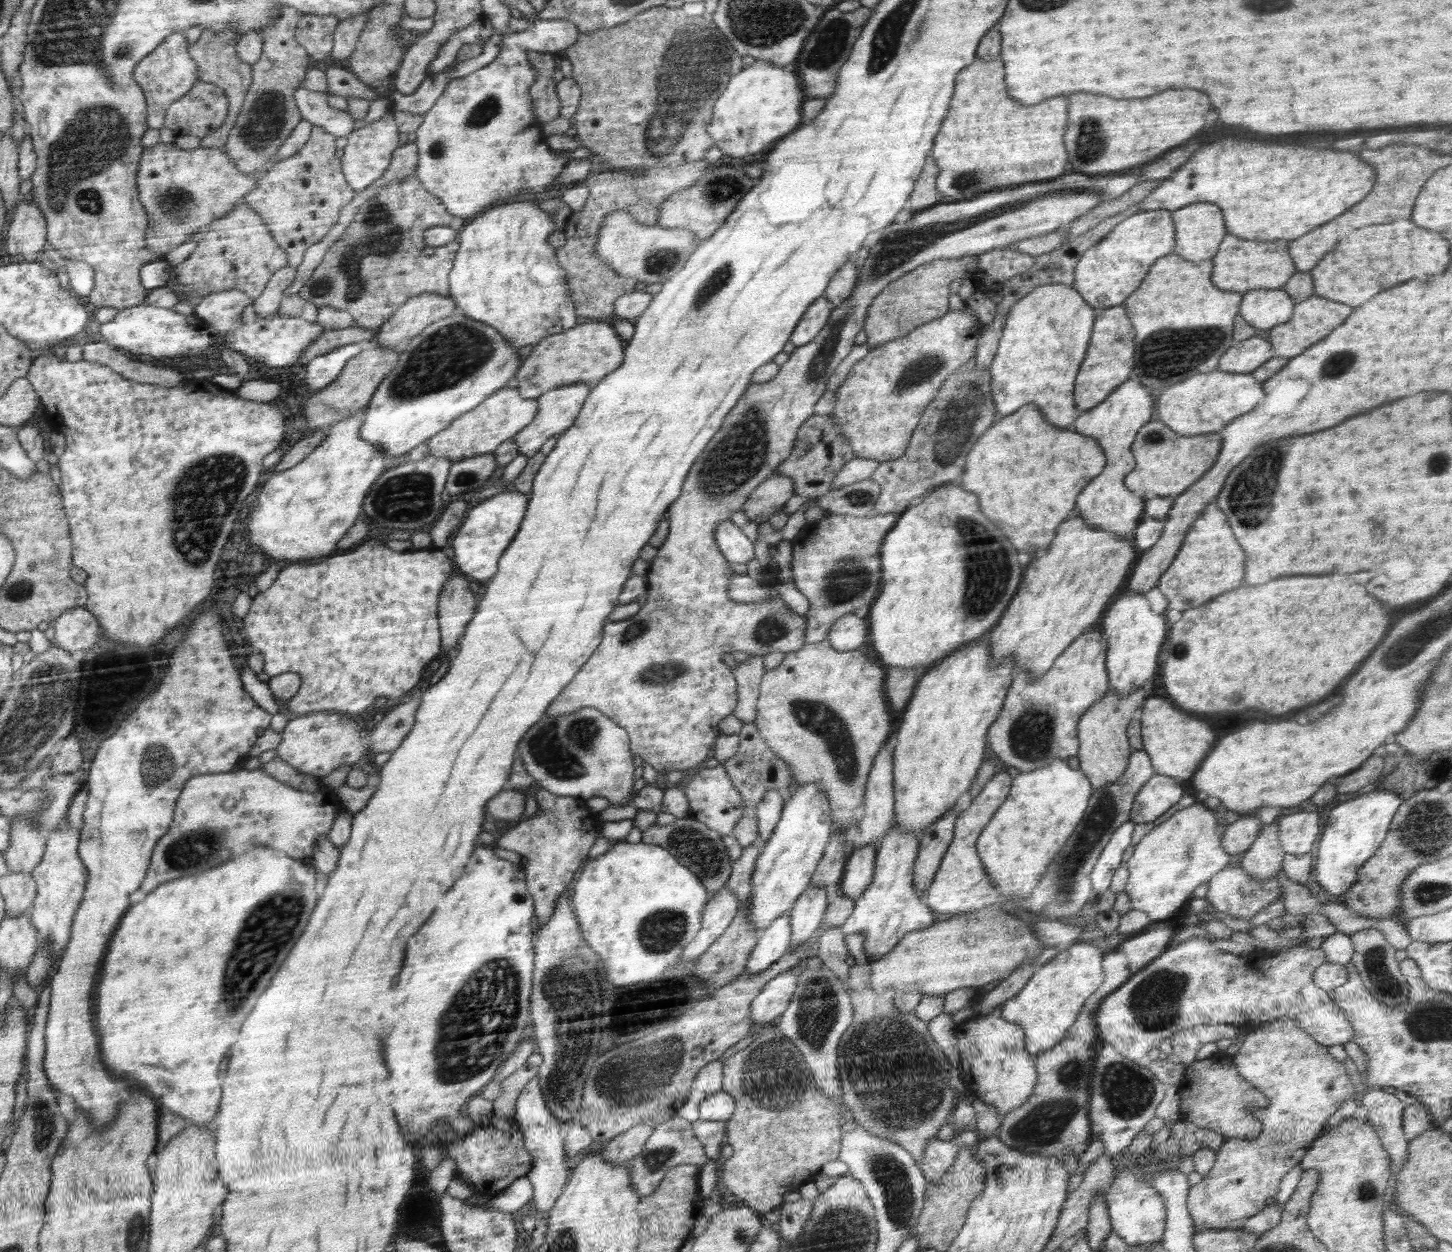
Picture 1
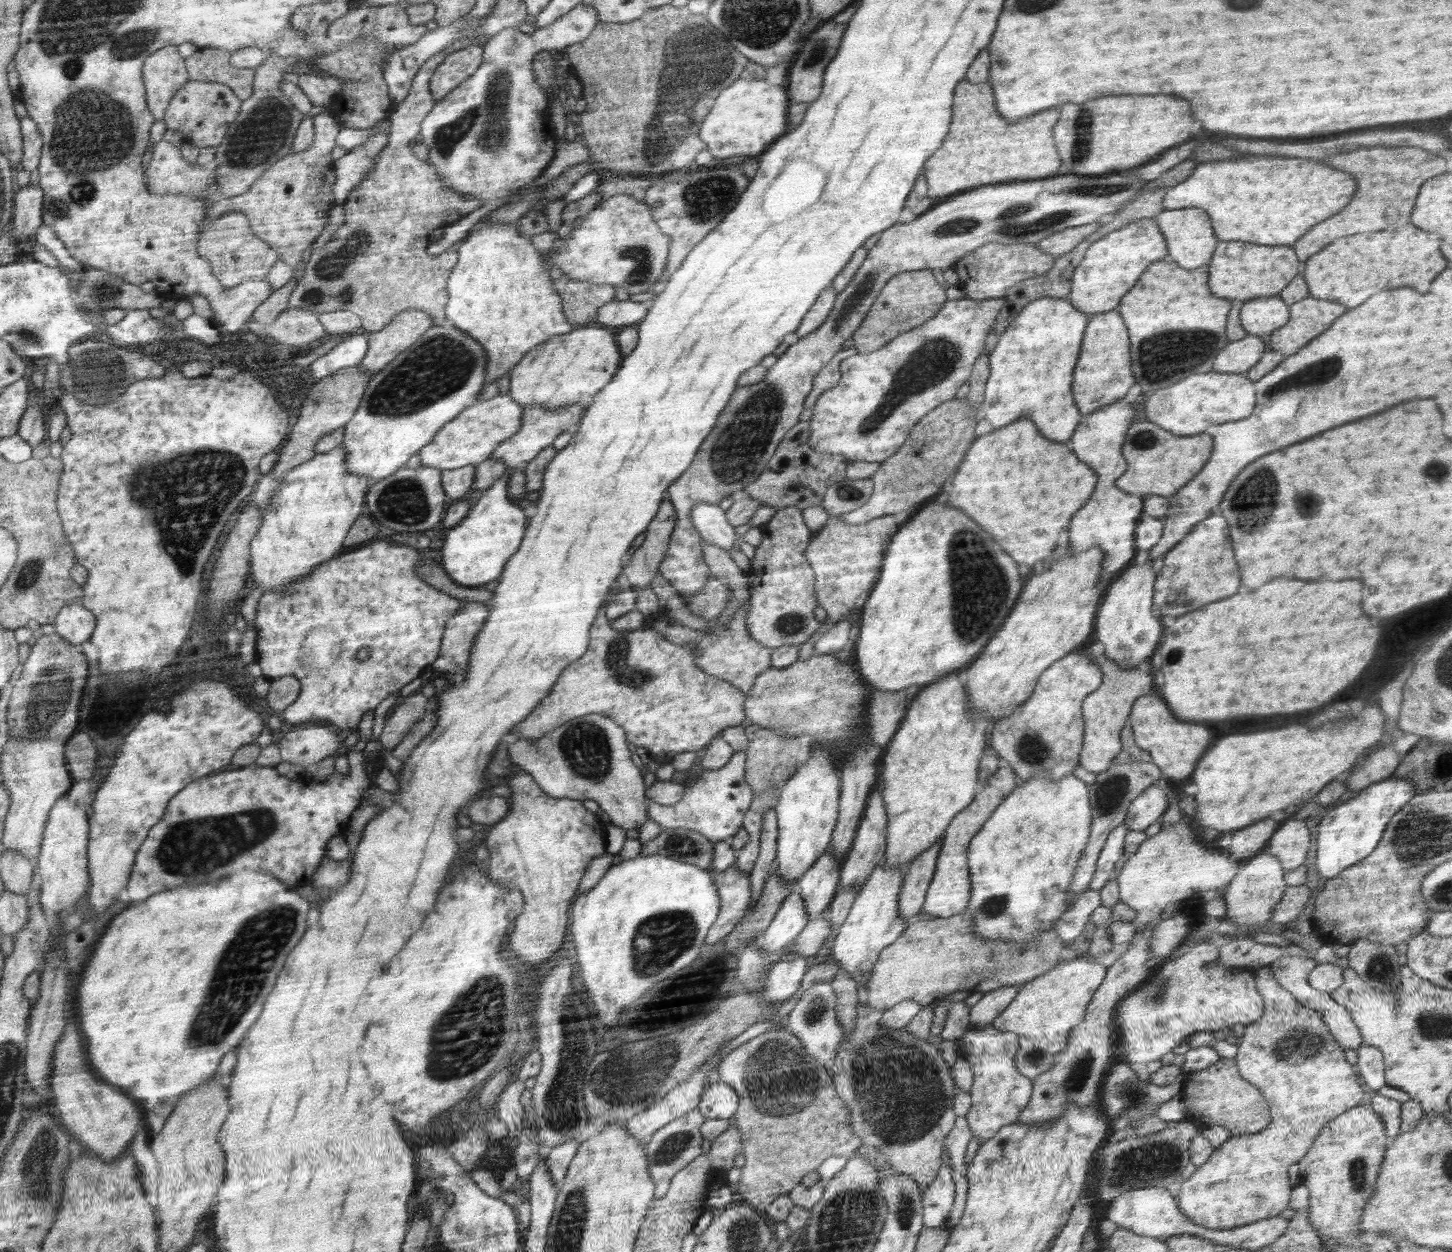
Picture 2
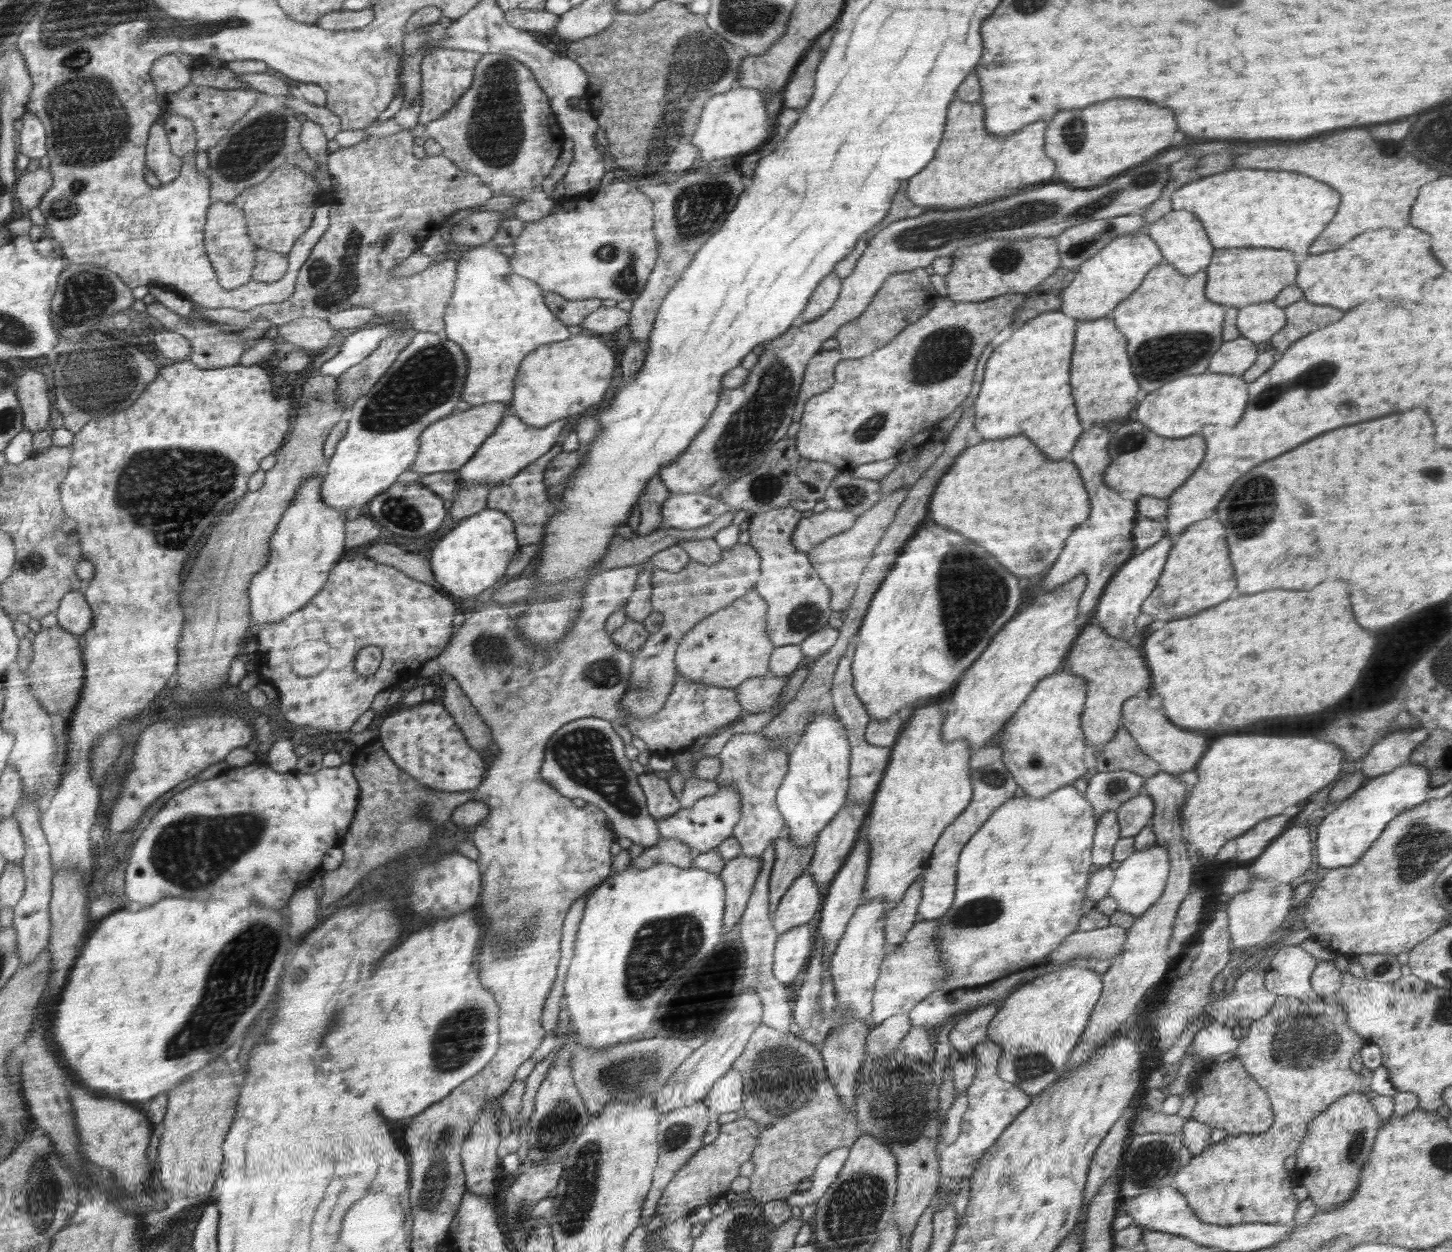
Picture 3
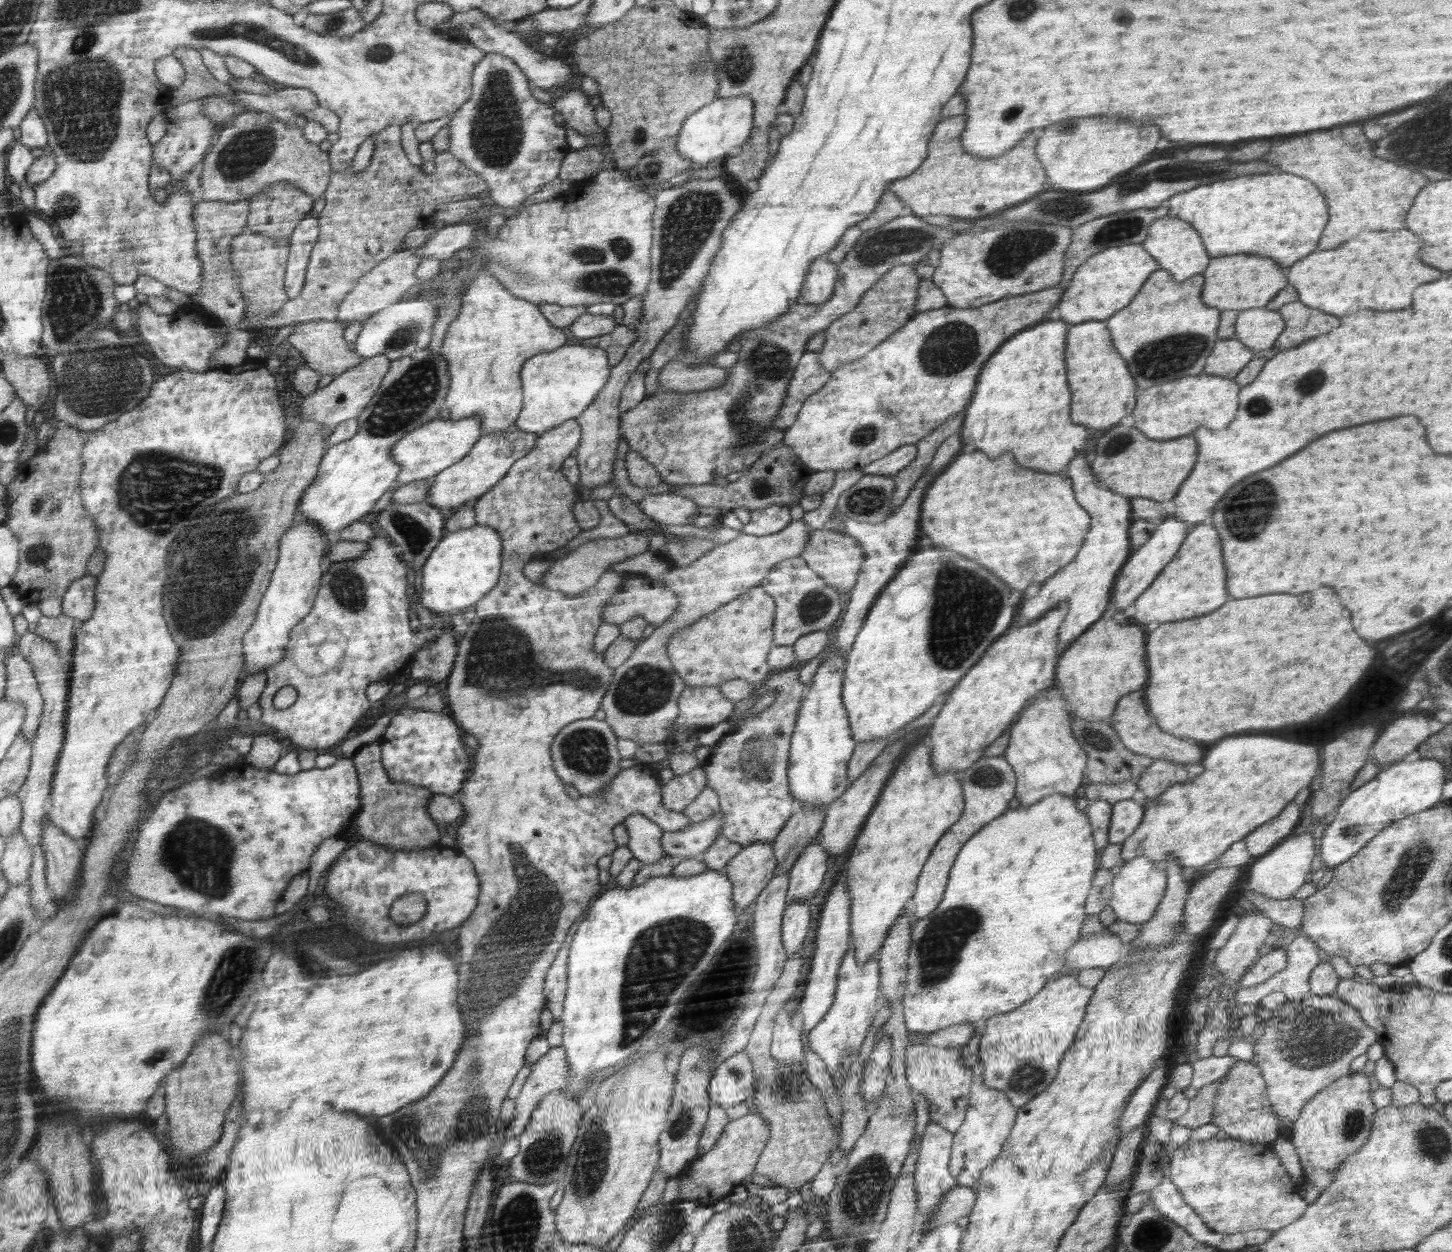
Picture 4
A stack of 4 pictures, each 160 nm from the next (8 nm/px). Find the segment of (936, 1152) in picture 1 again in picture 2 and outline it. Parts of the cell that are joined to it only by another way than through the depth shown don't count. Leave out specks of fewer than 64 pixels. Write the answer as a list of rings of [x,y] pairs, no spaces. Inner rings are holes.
[[[944,1163],[939,1174],[924,1191],[924,1227],[944,1227],[954,1204],[955,1184],[952,1163]]]

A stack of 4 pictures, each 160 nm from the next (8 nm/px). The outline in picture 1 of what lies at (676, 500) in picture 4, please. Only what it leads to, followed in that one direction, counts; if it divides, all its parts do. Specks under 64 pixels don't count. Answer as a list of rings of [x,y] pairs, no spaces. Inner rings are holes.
[[[733,522],[720,524],[716,541],[727,560],[738,568],[744,569],[748,561],[755,558],[753,542]]]

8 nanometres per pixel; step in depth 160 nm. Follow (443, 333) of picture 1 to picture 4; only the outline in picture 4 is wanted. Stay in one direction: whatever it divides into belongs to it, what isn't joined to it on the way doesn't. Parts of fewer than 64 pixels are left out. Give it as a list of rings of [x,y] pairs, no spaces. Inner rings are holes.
[[[429,346],[410,356],[392,360],[382,386],[367,407],[357,416],[359,431],[350,438],[330,447],[319,467],[317,478],[308,486],[296,512],[313,520],[327,532],[343,531],[350,524],[370,513],[382,494],[391,488],[402,470],[392,457],[392,448],[408,435],[438,418],[440,408],[451,390],[450,364],[442,353]]]

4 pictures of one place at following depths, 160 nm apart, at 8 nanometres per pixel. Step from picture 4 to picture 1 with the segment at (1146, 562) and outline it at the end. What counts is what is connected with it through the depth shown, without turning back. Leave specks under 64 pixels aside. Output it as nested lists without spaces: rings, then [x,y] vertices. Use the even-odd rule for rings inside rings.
[[[1126,589],[1125,594],[1118,596],[1111,602],[1107,612],[1104,612],[1100,629],[1107,642],[1105,667],[1109,676],[1109,688],[1113,688],[1117,695],[1124,696],[1148,685],[1158,668],[1158,654],[1168,635],[1165,614],[1154,613],[1144,595]]]

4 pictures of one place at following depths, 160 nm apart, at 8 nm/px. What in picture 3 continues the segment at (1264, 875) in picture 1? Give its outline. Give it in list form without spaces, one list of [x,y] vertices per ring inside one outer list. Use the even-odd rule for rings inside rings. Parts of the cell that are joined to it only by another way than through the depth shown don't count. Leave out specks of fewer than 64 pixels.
[[[1250,876],[1251,885],[1247,890],[1232,896],[1227,903],[1229,933],[1234,954],[1243,952],[1251,946],[1263,947],[1269,944],[1285,926],[1291,917],[1294,889],[1282,882]]]

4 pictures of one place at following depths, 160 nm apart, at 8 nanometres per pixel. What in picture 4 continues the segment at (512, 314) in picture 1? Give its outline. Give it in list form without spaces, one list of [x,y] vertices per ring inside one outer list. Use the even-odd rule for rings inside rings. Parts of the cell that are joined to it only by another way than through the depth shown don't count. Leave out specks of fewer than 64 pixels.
[[[481,268],[464,290],[458,317],[448,326],[440,353],[450,364],[451,390],[444,402],[452,420],[470,416],[482,416],[482,436],[508,430],[519,418],[523,408],[522,370],[523,364],[533,356],[552,352],[566,344],[566,335],[561,328],[550,324],[534,301],[516,296],[507,286],[496,281],[495,274]]]

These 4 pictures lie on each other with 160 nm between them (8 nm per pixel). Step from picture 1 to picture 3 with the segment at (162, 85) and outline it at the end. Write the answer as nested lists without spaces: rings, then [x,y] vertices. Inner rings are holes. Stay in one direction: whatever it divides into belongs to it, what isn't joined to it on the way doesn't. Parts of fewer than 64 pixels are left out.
[[[178,55],[158,58],[150,69],[151,81],[162,96],[182,91],[191,82],[191,68],[179,62]]]

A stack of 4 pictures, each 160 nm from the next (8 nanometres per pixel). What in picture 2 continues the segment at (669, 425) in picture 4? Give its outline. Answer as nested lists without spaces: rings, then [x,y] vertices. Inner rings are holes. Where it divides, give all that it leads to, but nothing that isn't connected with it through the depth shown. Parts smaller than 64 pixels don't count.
[[[1135,170],[1120,171],[1120,174],[1106,176],[1106,196],[1104,196],[1104,176],[1096,178],[1084,178],[1084,176],[1058,176],[1058,178],[1046,178],[1046,180],[1030,180],[1030,182],[1016,182],[1016,184],[1002,184],[1002,186],[988,186],[988,188],[972,189],[972,192],[966,191],[964,196],[956,196],[950,202],[944,202],[930,212],[924,212],[918,219],[908,223],[896,223],[894,226],[882,231],[880,239],[876,242],[870,251],[867,259],[859,268],[858,274],[844,288],[842,292],[837,293],[834,307],[826,321],[816,330],[809,332],[806,336],[792,345],[781,355],[777,356],[776,363],[768,369],[766,376],[756,382],[756,384],[747,385],[736,392],[732,397],[732,404],[728,404],[728,412],[720,416],[720,424],[716,424],[716,432],[708,436],[708,444],[700,448],[700,456],[696,457],[696,464],[692,468],[688,467],[688,476],[684,480],[676,480],[672,483],[672,492],[666,492],[669,500],[675,505],[678,513],[678,523],[675,531],[671,534],[670,547],[665,553],[660,566],[659,573],[665,577],[669,583],[687,602],[692,595],[699,594],[707,586],[707,580],[710,579],[709,565],[703,556],[702,537],[699,530],[696,530],[695,522],[691,520],[692,510],[699,506],[700,503],[718,505],[719,502],[730,495],[739,496],[739,492],[744,487],[755,482],[767,468],[767,464],[773,458],[779,444],[790,431],[792,426],[798,422],[802,408],[806,406],[806,401],[810,399],[810,394],[815,388],[817,374],[838,354],[842,349],[845,340],[863,325],[865,319],[870,314],[879,292],[883,291],[887,283],[901,273],[909,271],[920,271],[924,268],[931,270],[944,270],[950,268],[964,255],[978,250],[980,246],[986,244],[1038,244],[1043,238],[1052,236],[1056,232],[1062,232],[1067,228],[1075,226],[1084,226],[1085,224],[1096,223],[1104,214],[1114,214],[1121,208],[1124,208],[1133,200],[1133,196],[1143,189],[1148,183],[1140,180],[1135,175]]]

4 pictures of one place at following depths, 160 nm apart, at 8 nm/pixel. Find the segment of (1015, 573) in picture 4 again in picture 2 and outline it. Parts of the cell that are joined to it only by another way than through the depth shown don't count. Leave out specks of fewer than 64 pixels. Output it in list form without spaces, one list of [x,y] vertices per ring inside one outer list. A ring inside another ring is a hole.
[[[1023,416],[1006,428],[976,439],[943,498],[947,504],[968,512],[972,520],[980,520],[984,530],[1002,546],[1004,552],[1012,556],[1016,564],[1026,564],[1032,568],[1038,560],[1044,560],[1056,548],[1060,530],[1066,528],[1070,518],[1088,502],[1097,482],[1098,477],[1093,468],[1081,461],[1071,448],[1042,438],[1037,426]]]

